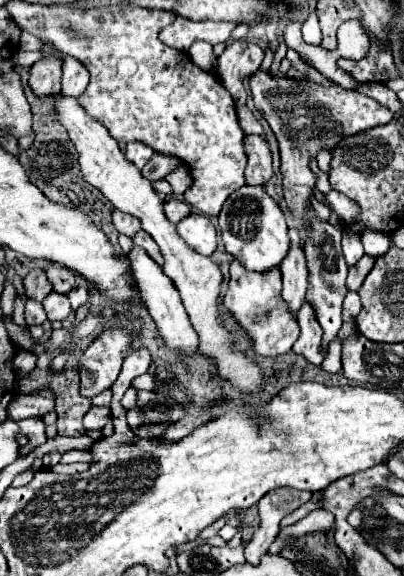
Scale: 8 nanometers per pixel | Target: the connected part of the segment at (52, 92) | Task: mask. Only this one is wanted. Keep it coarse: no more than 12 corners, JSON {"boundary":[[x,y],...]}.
{"boundary":[[44,58],[30,68],[36,98],[60,94],[62,60]]}

